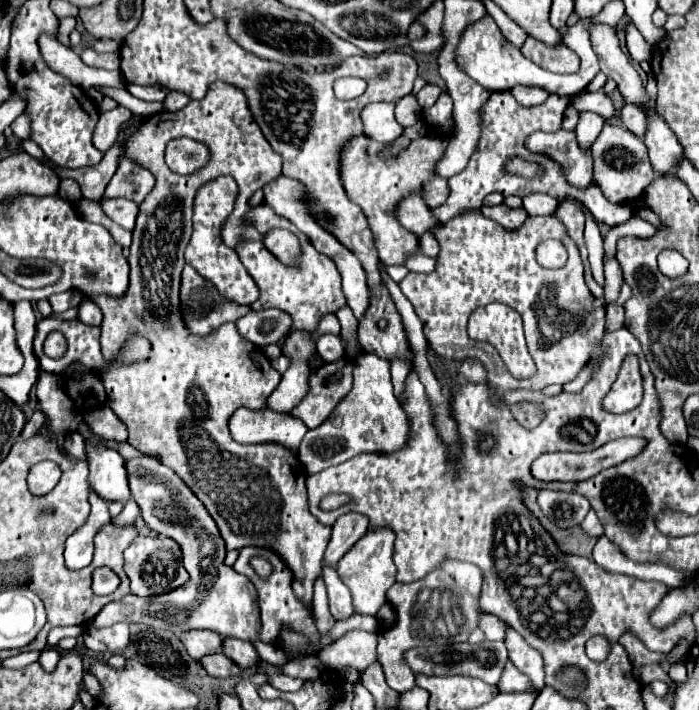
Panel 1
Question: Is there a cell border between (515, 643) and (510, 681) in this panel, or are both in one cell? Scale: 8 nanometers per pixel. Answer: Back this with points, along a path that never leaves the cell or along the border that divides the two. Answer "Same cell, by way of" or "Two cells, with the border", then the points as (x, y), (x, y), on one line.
Two cells, with the border (510, 661), (522, 673), (525, 673), (532, 680), (535, 691)

